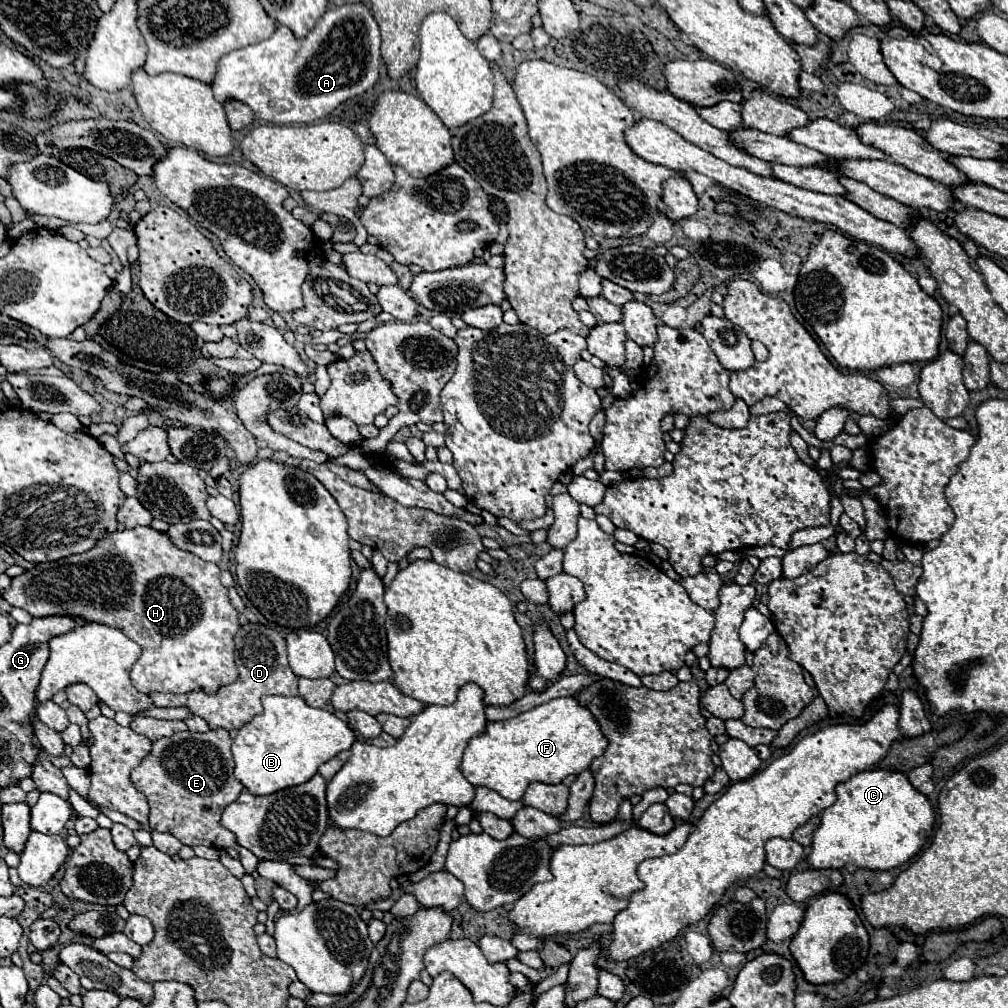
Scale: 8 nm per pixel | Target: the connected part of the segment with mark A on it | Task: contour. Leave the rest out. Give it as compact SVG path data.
M343 3L339 7L331 7L303 39L297 39L291 29L281 25L269 39L225 55L219 61L219 69L213 81L213 93L219 103L227 99L247 103L253 109L255 117L263 121L271 121L277 125L311 123L329 115L343 101L361 95L369 87L373 87L379 79L381 63L381 31L371 9L365 3Z

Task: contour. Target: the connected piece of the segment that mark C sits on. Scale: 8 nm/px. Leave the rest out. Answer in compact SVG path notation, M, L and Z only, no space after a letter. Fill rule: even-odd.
M867 769L851 779L839 783L835 787L837 801L823 809L821 813L821 825L813 833L813 845L811 853L807 857L809 865L813 869L841 869L849 863L863 867L863 869L879 869L889 871L897 865L907 863L913 859L929 839L933 827L935 827L935 811L927 795L917 791L905 773L901 771L889 771L889 769Z

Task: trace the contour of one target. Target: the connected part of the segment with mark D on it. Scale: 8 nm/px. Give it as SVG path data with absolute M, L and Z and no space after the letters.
M245 623L239 627L237 635L235 635L235 663L239 669L239 677L237 681L229 683L229 685L221 685L215 695L207 695L205 691L189 691L189 693L149 693L151 701L155 707L185 707L189 709L193 715L203 717L211 729L241 729L251 717L255 717L257 713L263 711L261 707L261 697L263 695L297 695L297 675L289 669L287 663L287 647L285 647L285 639L269 625L263 623Z

